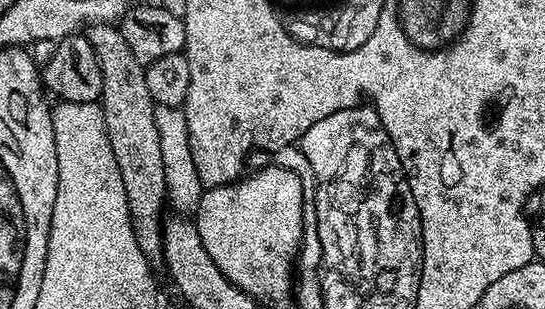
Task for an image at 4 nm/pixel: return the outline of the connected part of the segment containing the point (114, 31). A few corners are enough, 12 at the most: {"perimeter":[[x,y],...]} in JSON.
{"perimeter":[[93,24],[109,146],[141,254],[164,267],[155,100],[115,24]]}

